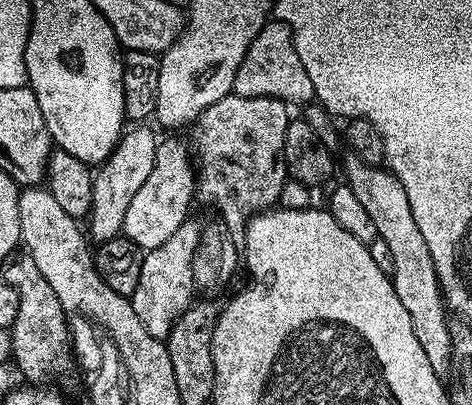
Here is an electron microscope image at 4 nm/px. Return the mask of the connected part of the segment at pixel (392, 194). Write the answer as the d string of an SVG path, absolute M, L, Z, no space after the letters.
M346 152L344 156L344 180L351 191L355 191L359 203L363 203L367 215L371 215L371 223L375 223L377 236L383 239L383 243L387 243L387 247L391 247L391 280L395 295L399 295L399 303L403 303L403 307L407 307L411 315L415 339L419 339L423 355L427 355L427 363L431 363L431 371L435 371L439 378L448 378L453 360L450 314L447 312L447 302L441 291L435 263L431 259L431 251L427 251L427 239L423 239L423 231L419 231L419 223L415 223L411 203L407 203L407 191L403 191L403 183L399 183L399 179L388 168L363 163L363 159L359 159L354 153Z

